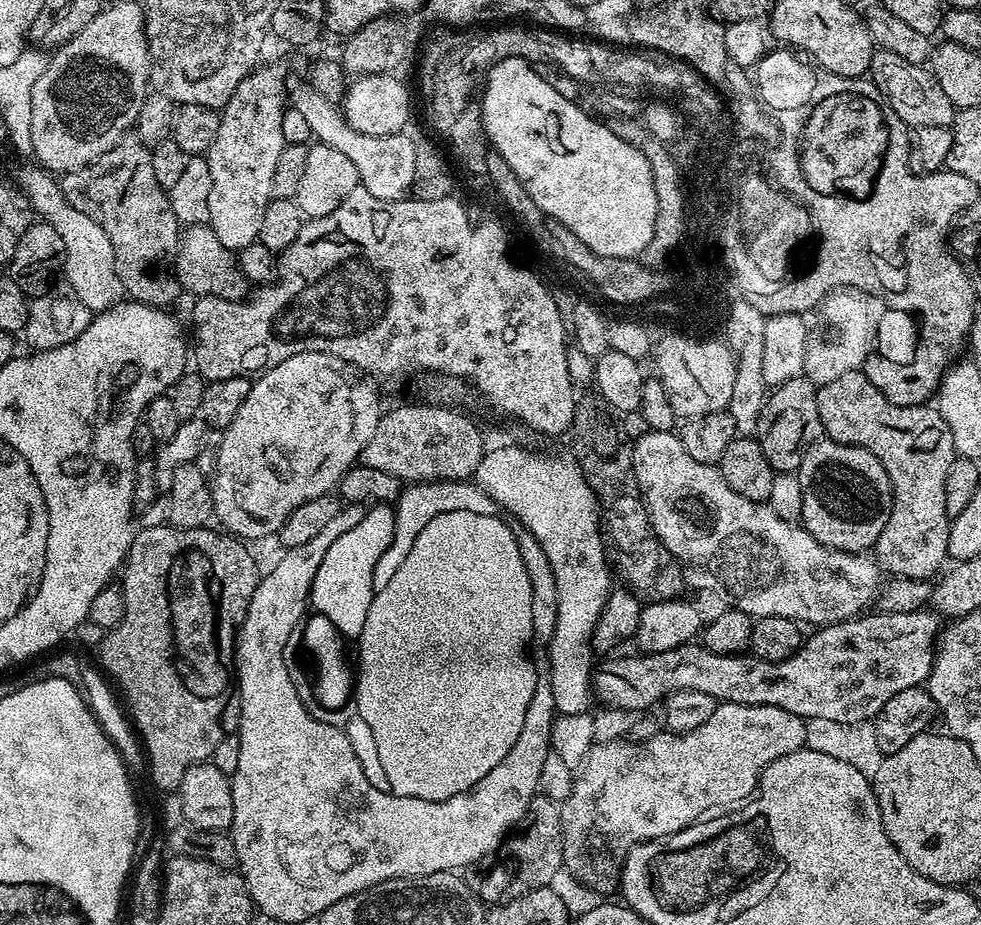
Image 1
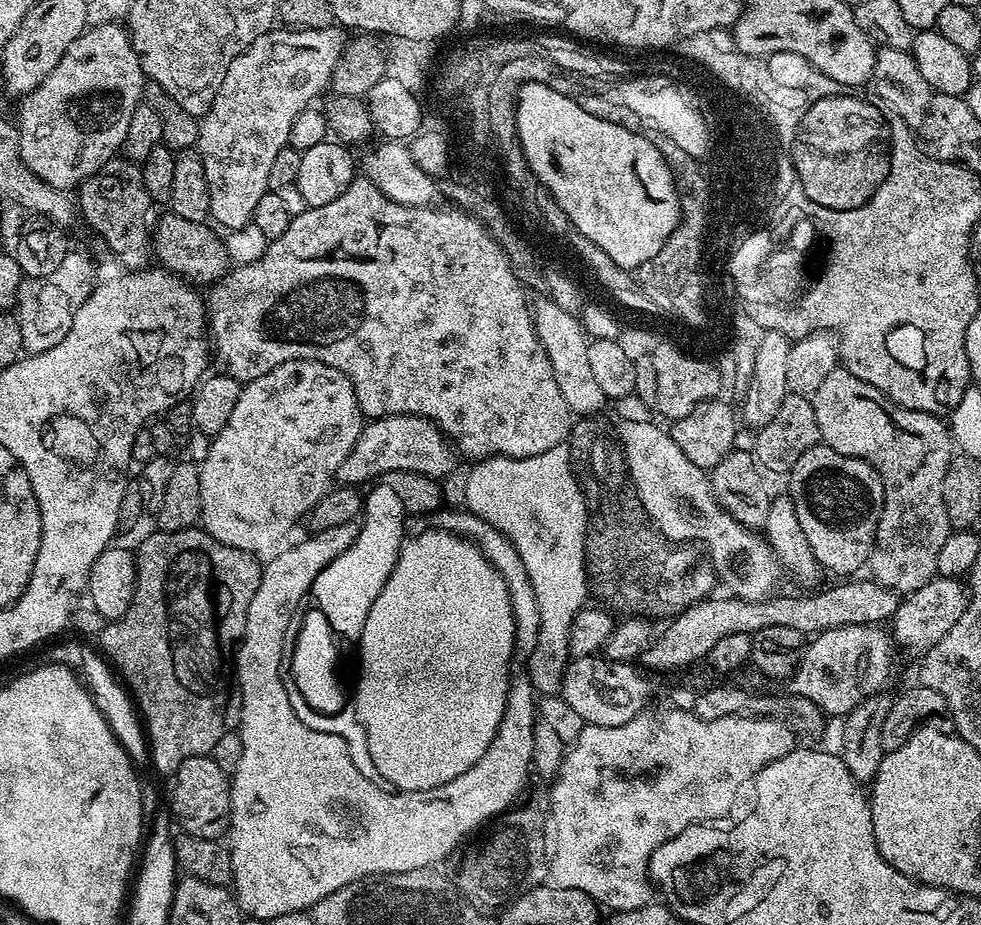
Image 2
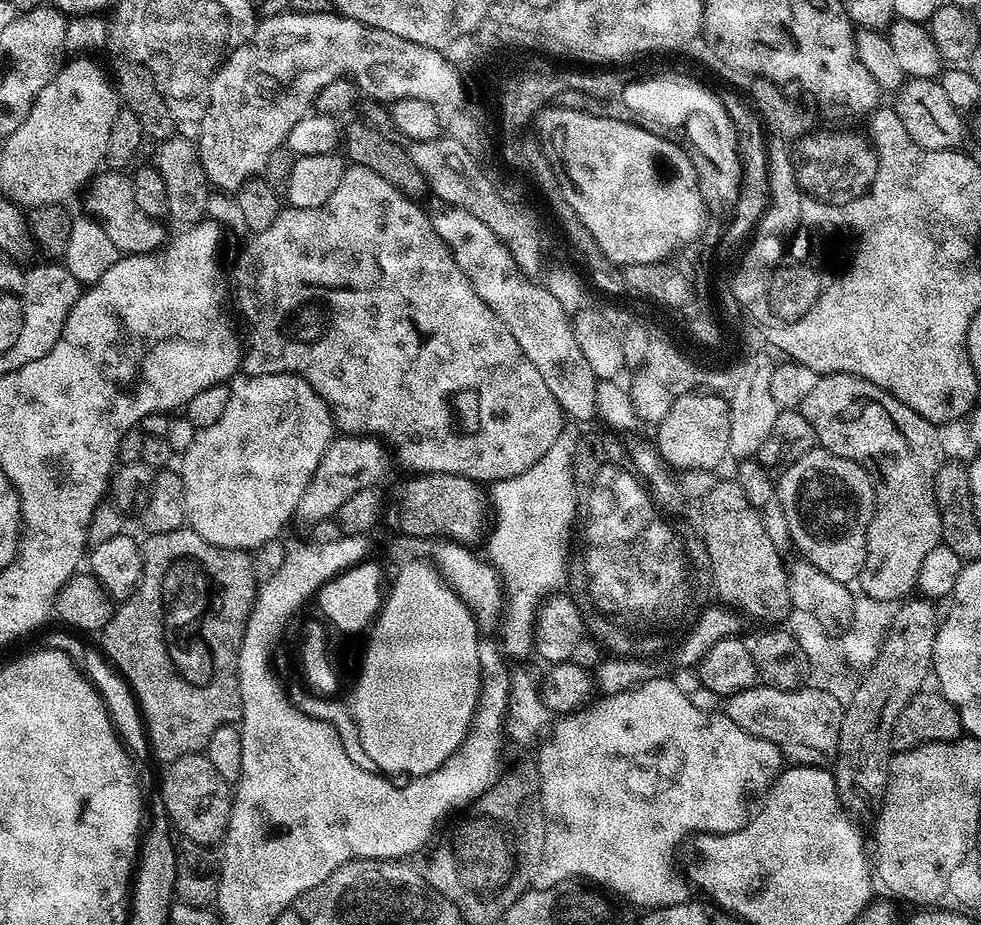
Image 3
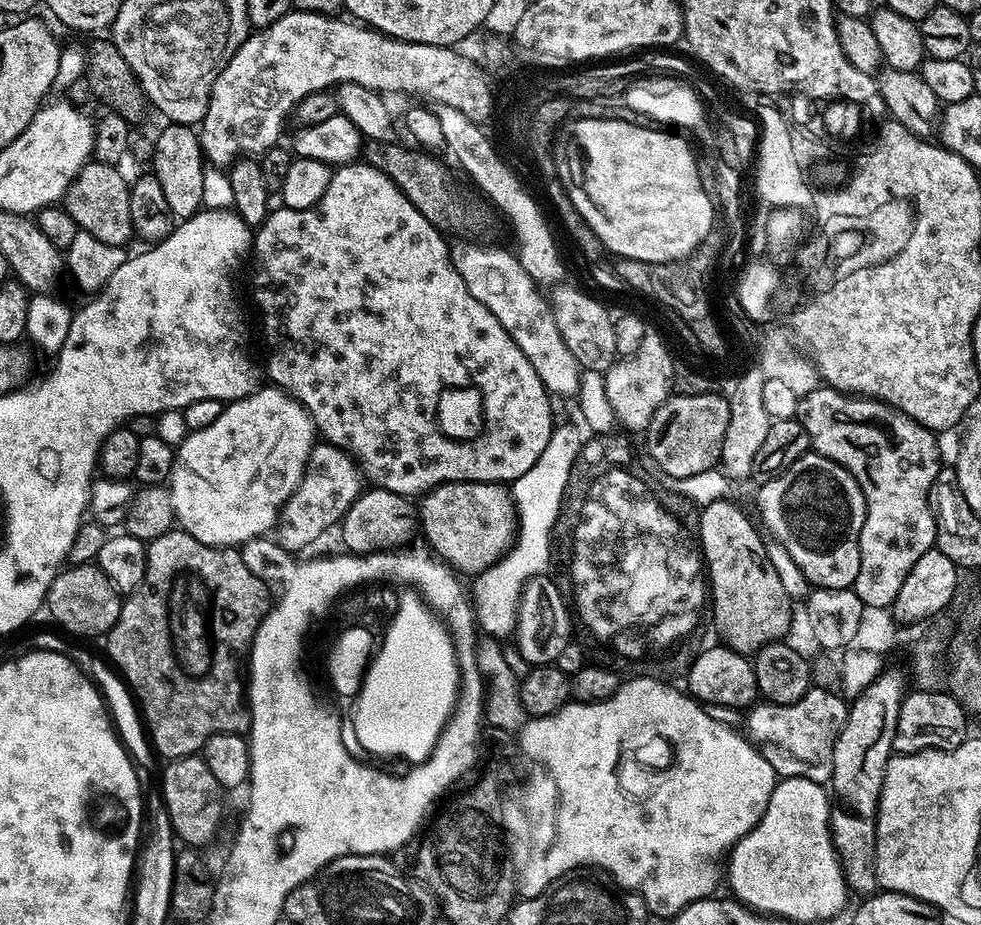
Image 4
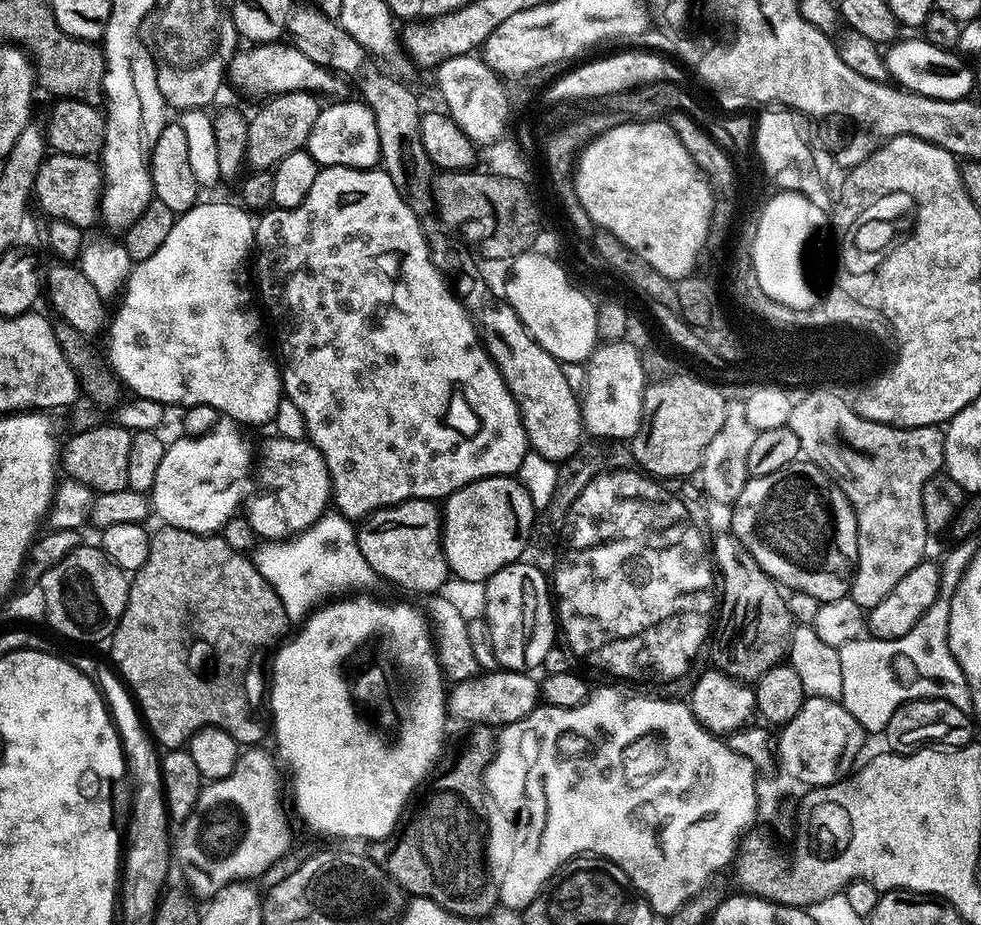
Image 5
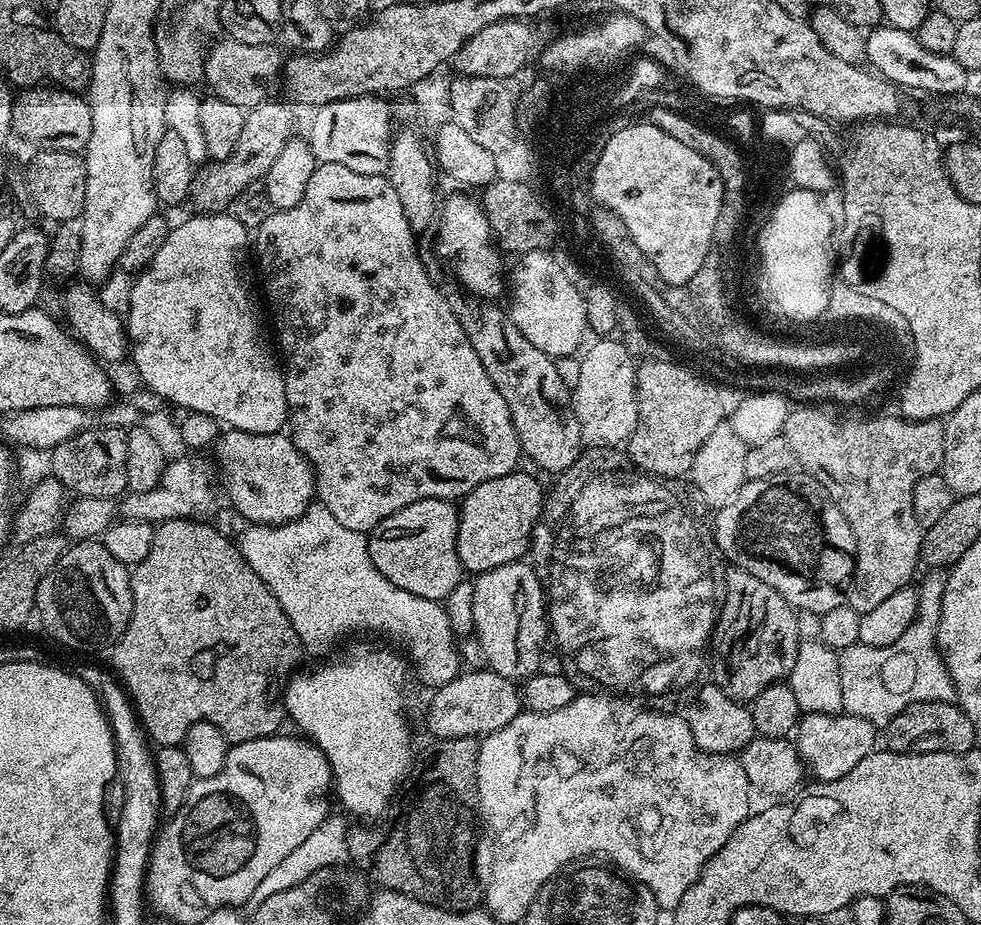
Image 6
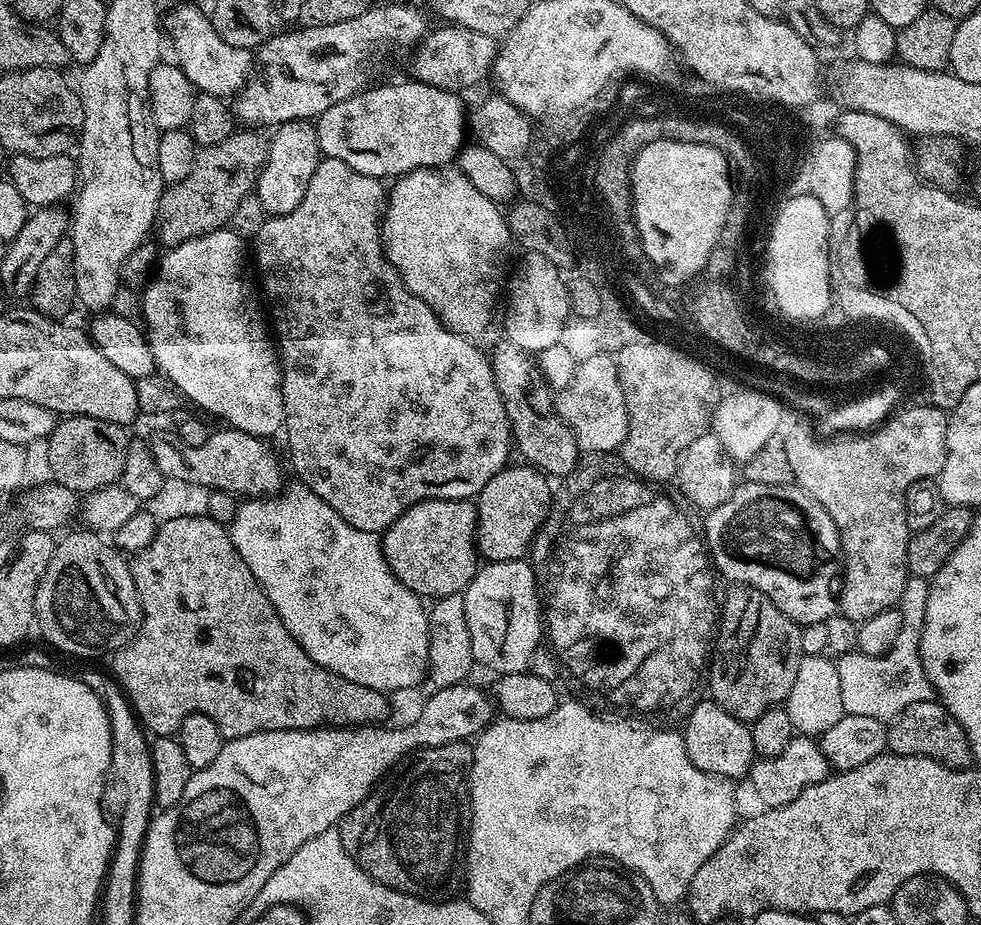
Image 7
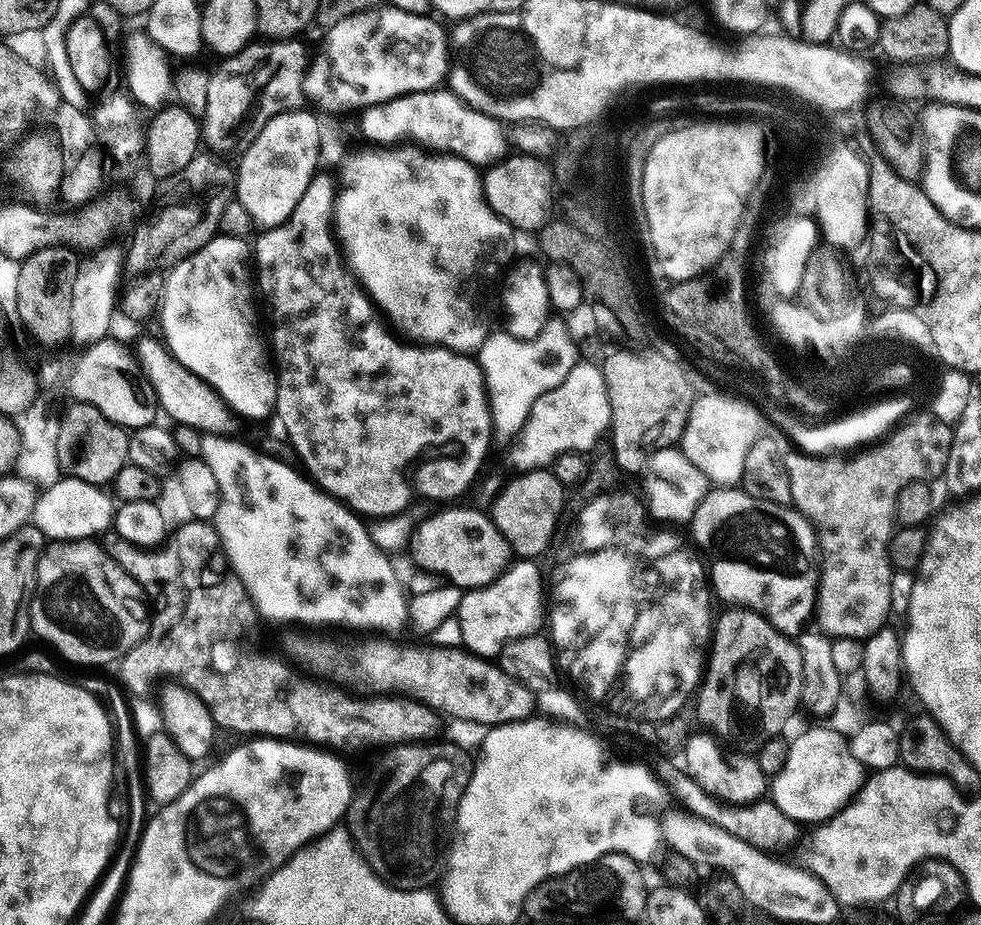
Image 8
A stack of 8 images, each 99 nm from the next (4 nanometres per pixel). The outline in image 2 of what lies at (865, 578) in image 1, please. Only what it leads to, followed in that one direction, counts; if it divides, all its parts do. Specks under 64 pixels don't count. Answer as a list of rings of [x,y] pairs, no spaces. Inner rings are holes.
[[[646,430],[633,432],[636,433],[632,439],[623,439],[622,442],[628,479],[631,480],[635,499],[640,500],[657,531],[669,542],[691,542],[703,546],[719,583],[724,583],[735,599],[769,599],[780,584],[782,565],[767,539],[759,531],[739,524],[716,501],[709,473],[694,466],[694,462],[682,454],[671,431],[664,430],[658,438],[650,437]]]

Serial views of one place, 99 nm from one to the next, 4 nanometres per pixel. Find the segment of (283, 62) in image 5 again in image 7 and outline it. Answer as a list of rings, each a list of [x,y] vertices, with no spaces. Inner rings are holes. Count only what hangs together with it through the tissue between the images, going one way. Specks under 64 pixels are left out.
[[[182,4],[176,7],[164,20],[165,33],[171,37],[172,50],[174,52],[173,59],[178,68],[183,70],[193,86],[199,93],[204,92],[214,94],[221,98],[228,98],[235,95],[236,92],[244,85],[245,81],[251,75],[254,66],[253,53],[246,48],[231,46],[226,43],[216,27],[213,26],[211,17],[202,12],[198,7],[192,4]]]

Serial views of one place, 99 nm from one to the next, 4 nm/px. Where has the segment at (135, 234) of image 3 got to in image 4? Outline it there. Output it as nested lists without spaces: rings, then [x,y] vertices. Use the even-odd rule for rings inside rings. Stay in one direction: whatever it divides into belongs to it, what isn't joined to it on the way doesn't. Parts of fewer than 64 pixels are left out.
[[[89,162],[74,178],[74,182],[64,191],[62,207],[74,218],[77,229],[89,232],[100,242],[123,248],[127,240],[133,239],[134,233],[130,222],[129,181],[124,181],[121,169],[115,164]]]

